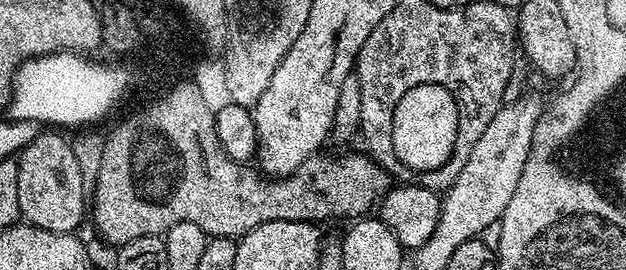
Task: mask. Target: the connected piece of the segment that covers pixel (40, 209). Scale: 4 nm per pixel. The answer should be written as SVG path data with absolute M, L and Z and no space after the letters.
M44 130L40 136L30 141L18 153L16 165L18 166L18 206L21 217L27 223L35 225L42 230L51 232L71 232L77 231L83 220L86 220L86 187L83 182L82 173L78 168L77 159L71 149L71 143L67 139L63 140L59 136L59 131Z

